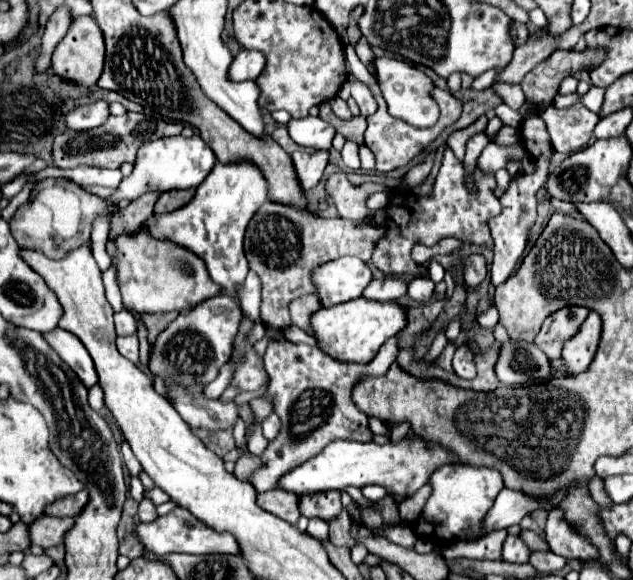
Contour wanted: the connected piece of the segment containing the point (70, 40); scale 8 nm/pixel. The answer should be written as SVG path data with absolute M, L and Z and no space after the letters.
M79 16L73 20L65 38L57 44L51 62L57 74L63 74L65 78L75 78L77 82L83 82L85 86L91 86L99 80L103 72L103 60L105 60L103 30L97 26L97 22L91 16Z

